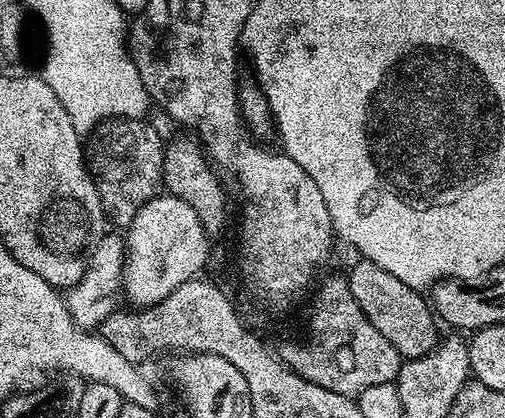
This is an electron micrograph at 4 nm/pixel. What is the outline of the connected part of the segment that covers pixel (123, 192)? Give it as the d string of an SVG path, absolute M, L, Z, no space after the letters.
M106 118L86 135L87 170L103 201L104 219L115 225L112 227L130 226L140 208L160 193L164 149L165 138L143 118Z

